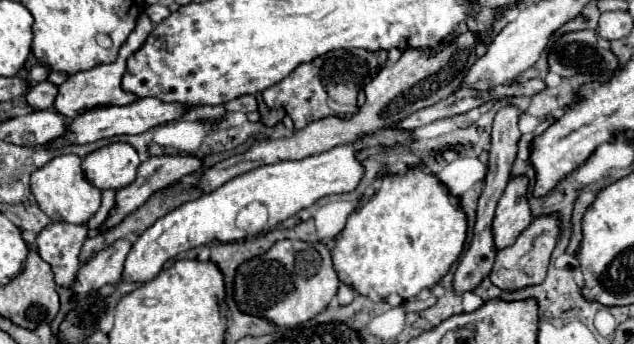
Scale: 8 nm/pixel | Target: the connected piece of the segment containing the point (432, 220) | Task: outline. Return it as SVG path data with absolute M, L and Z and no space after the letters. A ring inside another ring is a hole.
M424 165L410 167L404 175L386 175L380 181L380 189L370 197L370 201L354 211L342 233L336 237L332 249L334 269L340 281L348 283L362 295L376 295L386 299L390 293L398 293L404 301L416 297L424 287L438 283L452 263L460 257L468 231L468 217L458 205L458 199L450 195L446 185L438 181Z

